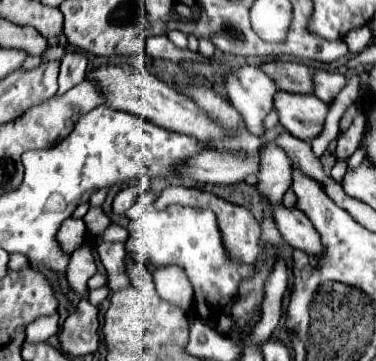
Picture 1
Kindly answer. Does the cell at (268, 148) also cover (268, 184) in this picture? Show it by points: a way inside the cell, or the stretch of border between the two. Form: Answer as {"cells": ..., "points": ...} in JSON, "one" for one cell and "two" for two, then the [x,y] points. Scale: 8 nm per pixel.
{"cells":"one","points":[[279,166]]}

